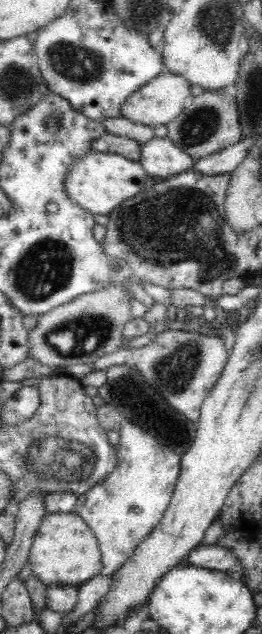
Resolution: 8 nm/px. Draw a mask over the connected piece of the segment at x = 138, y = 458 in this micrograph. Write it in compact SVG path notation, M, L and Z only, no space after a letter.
M122 419L119 431L120 446L113 472L81 494L72 511L82 518L95 535L101 552L99 576L105 578L115 576L129 562L129 558L133 558L149 534L153 534L153 530L161 524L181 468L181 456L161 446L139 425Z

